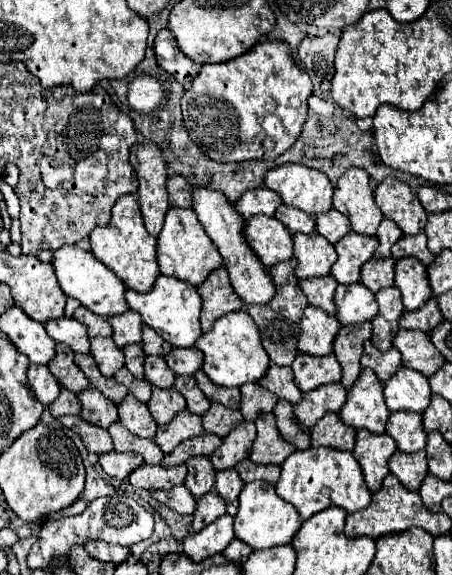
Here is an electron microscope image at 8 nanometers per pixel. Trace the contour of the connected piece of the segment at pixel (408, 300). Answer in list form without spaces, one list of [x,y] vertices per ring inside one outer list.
[[[412,257],[398,259],[394,273],[396,273],[394,287],[400,289],[400,293],[402,293],[404,309],[414,311],[414,309],[422,307],[424,301],[428,301],[428,297],[432,297],[430,287],[428,287],[426,267],[418,259],[412,259]]]

